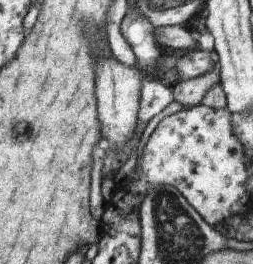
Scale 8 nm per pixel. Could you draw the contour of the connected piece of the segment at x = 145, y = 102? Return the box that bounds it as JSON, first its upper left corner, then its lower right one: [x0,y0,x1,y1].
[137,76,174,133]

